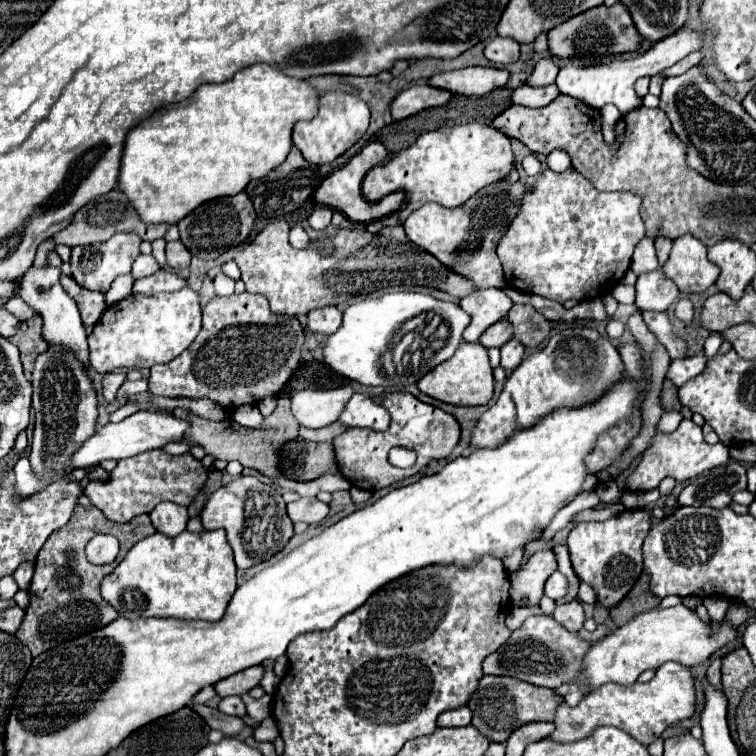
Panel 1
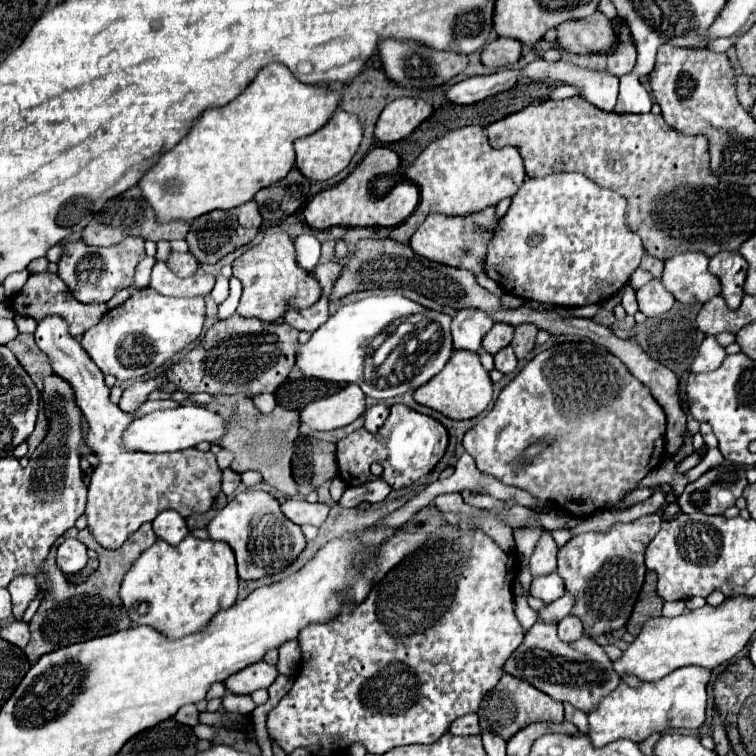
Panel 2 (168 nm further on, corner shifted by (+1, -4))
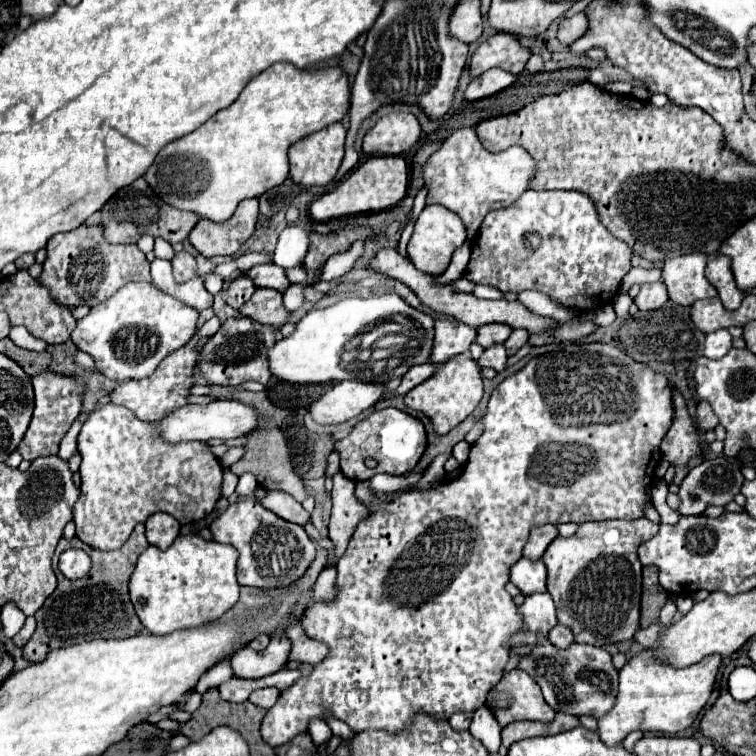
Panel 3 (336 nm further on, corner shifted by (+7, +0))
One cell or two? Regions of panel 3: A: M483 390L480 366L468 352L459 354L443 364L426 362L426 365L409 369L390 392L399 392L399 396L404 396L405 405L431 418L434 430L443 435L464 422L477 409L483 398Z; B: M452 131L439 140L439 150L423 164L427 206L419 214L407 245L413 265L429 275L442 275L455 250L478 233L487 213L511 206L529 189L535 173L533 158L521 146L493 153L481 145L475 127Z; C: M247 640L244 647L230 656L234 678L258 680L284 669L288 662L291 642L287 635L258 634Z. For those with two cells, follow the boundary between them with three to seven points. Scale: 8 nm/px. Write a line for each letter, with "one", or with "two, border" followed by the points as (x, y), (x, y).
A: two, border (437, 365), (431, 375), (403, 395)
B: two, border (427, 205), (439, 204), (454, 211), (463, 222), (468, 238)
C: two, border (271, 635), (270, 640), (262, 650), (253, 650), (246, 643)

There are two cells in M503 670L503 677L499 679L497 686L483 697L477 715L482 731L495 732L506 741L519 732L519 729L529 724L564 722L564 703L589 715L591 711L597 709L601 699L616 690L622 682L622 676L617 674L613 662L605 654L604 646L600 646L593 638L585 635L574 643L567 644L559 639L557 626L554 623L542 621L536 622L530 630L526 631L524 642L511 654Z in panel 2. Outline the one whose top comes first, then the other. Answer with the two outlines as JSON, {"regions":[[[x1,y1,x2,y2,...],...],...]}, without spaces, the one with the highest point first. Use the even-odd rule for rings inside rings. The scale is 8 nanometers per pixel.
{"regions":[[[538,621,526,631,524,642,511,654,503,666,504,673,520,680,530,682,553,700,568,703,572,708,587,715,595,711,601,699,616,690,622,682,613,662,605,654,604,646,585,635,574,643,565,643,559,639,554,623]],[[503,673,497,686,483,697,477,715,482,731,495,732,503,740,509,741,515,733,519,732,519,729,523,729,529,724,539,722,560,724,560,722,564,722,564,703,553,700,530,682]]]}

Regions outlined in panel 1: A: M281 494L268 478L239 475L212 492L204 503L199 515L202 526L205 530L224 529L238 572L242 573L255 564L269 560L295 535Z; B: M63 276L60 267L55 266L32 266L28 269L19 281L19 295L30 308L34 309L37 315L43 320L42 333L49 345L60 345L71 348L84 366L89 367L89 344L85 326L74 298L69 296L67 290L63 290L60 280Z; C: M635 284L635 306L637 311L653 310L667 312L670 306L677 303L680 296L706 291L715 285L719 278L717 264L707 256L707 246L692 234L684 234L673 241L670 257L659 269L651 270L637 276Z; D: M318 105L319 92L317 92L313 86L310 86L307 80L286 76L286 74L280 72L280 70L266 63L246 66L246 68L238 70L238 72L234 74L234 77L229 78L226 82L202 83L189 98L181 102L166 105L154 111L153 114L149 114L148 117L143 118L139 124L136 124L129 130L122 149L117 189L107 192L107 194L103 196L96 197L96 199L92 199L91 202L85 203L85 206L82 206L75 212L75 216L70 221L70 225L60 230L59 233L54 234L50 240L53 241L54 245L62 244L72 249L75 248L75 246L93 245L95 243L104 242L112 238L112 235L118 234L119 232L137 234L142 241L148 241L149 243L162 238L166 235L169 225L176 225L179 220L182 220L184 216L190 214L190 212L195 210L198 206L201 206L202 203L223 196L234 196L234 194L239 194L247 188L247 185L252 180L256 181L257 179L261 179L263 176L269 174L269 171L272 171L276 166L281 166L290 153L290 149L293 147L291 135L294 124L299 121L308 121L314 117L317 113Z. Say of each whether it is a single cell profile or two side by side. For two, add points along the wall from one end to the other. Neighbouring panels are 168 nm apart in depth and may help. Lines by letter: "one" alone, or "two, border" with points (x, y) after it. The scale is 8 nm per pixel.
A: one
B: one
C: two, border (660, 267), (661, 271), (682, 294)
D: two, border (117, 189), (126, 196), (141, 221), (145, 223), (166, 223), (168, 225)

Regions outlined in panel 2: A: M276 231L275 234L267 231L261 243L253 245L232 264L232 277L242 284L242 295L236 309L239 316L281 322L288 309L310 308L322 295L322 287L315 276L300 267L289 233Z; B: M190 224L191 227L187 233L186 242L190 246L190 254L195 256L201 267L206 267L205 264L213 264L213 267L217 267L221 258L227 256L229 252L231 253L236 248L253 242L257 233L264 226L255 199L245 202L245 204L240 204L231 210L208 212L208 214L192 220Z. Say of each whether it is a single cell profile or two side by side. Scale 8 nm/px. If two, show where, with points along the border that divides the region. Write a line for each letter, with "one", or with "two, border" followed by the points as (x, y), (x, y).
A: one
B: one

